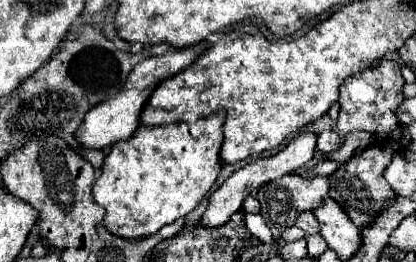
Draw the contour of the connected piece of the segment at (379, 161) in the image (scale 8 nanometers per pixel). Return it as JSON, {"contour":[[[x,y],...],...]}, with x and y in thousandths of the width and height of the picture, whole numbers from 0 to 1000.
{"contour":[[[935,553],[882,561],[863,599],[844,599],[839,622],[820,630],[791,676],[791,698],[796,698],[791,752],[805,760],[829,798],[829,813],[844,828],[844,844],[858,866],[877,866],[882,851],[892,851],[901,821],[916,805],[916,790],[930,775],[930,760],[945,752],[945,729],[921,676],[921,645],[935,630],[945,584],[950,576]]]}

